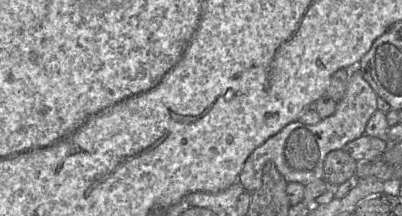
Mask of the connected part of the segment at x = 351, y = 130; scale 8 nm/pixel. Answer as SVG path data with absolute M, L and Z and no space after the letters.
M356 68L350 71L347 90L338 101L335 113L321 119L315 125L297 120L287 124L282 130L268 138L246 159L238 182L246 192L252 193L262 185L262 170L266 162L272 161L278 172L289 182L299 182L304 186L323 180L324 161L331 151L343 147L365 133L367 122L377 109L377 94Z

